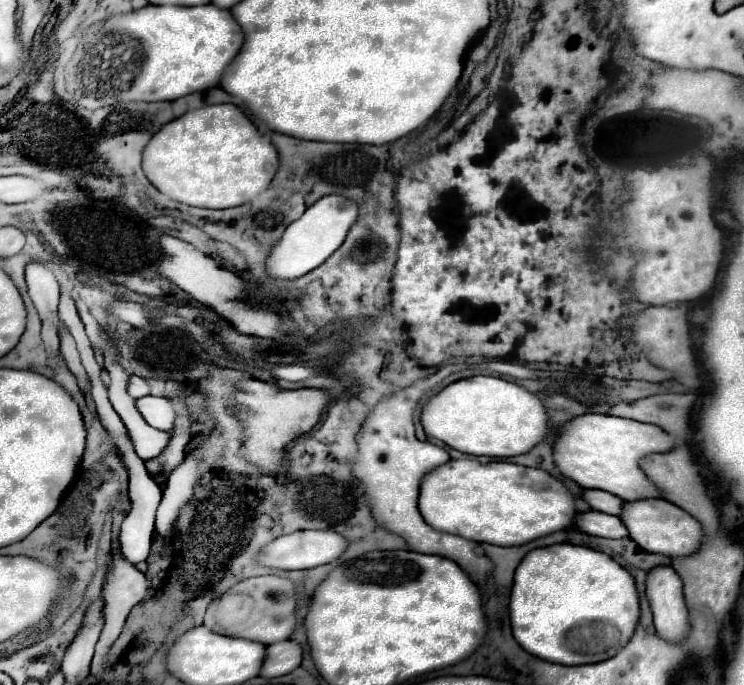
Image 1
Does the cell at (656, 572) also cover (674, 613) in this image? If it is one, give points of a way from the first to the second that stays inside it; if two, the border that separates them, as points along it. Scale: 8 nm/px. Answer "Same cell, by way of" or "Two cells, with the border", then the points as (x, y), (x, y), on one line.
Same cell, by way of (669, 584)

